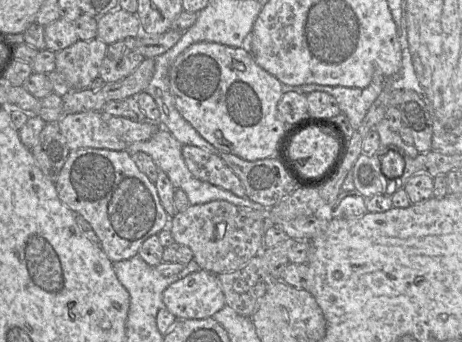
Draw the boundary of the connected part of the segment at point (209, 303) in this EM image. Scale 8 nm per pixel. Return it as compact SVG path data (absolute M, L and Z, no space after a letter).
M202 269L169 285L162 300L178 320L209 318L226 305L217 275Z

